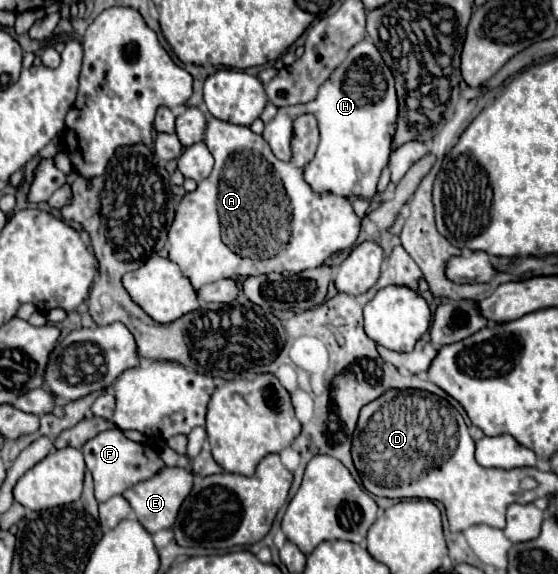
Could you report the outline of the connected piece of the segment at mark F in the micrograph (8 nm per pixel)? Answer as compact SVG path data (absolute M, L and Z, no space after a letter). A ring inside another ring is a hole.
M118 428L100 432L92 440L88 440L82 446L82 454L86 458L86 468L94 476L96 500L98 502L104 502L104 500L108 500L108 498L112 498L116 494L122 494L124 490L132 488L134 484L152 478L154 474L158 474L166 466L164 460L160 458L160 454L156 452L156 448L128 440Z

